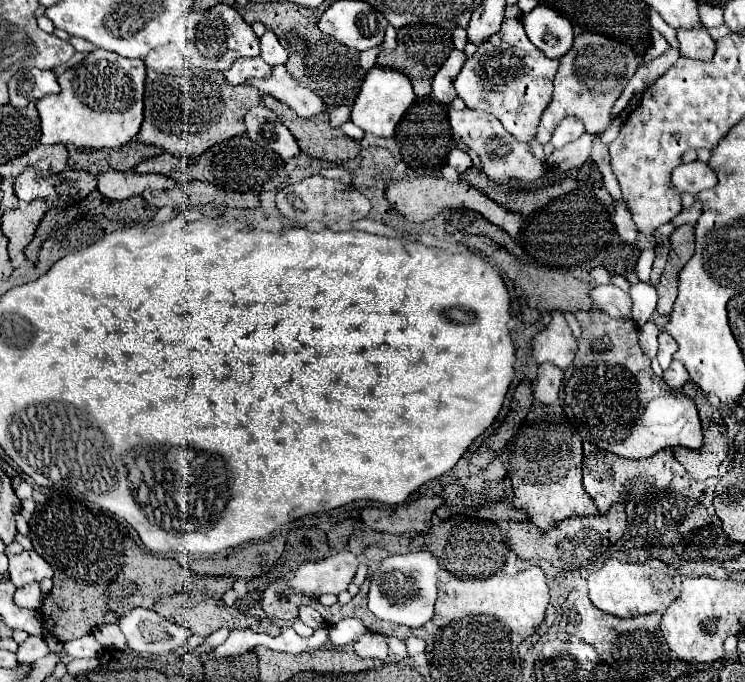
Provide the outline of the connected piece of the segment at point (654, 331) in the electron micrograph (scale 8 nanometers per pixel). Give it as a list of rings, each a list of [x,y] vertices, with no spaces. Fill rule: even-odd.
[[[647,321],[645,325],[639,327],[639,347],[643,349],[643,353],[653,359],[657,355],[657,335],[659,335],[659,329],[653,321]]]

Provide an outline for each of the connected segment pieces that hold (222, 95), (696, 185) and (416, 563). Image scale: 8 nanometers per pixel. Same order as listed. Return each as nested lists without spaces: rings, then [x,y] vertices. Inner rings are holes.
[[[191,13],[179,19],[165,35],[165,43],[145,57],[145,121],[139,141],[161,147],[173,155],[199,157],[211,145],[245,133],[243,115],[261,103],[261,93],[251,85],[229,85],[223,73],[199,71],[191,73],[191,61],[181,55],[191,39]]]
[[[693,161],[683,163],[673,171],[673,183],[679,193],[689,191],[691,195],[697,195],[703,189],[711,189],[717,185],[715,171],[705,161]]]
[[[429,551],[391,555],[381,563],[375,577],[371,577],[369,609],[383,621],[393,621],[407,627],[421,627],[435,613],[437,571],[439,563]]]

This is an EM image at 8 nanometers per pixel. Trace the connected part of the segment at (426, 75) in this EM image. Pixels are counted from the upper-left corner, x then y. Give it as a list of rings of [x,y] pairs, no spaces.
[[[407,25],[397,31],[397,47],[393,51],[383,51],[377,59],[379,65],[385,67],[395,67],[401,73],[405,73],[415,89],[417,97],[427,97],[431,93],[431,81],[443,61],[449,57],[453,51],[453,41],[451,41],[451,31],[435,27],[435,25]]]

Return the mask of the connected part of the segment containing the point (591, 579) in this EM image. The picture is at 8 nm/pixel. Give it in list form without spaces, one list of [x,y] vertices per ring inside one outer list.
[[[607,559],[599,569],[587,577],[589,599],[605,613],[615,617],[635,617],[653,611],[665,611],[669,601],[673,601],[681,591],[681,575],[673,565],[661,559],[649,559],[645,563],[627,563],[619,559]]]

